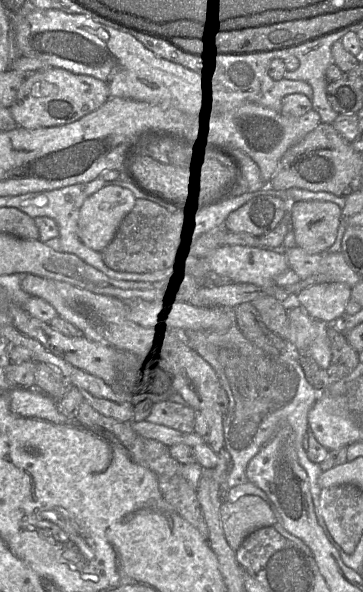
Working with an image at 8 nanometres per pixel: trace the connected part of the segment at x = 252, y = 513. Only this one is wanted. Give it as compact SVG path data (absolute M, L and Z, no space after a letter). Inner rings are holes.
M244 495L235 502L223 501L220 519L225 537L234 551L249 534L277 522L269 505L256 495Z

